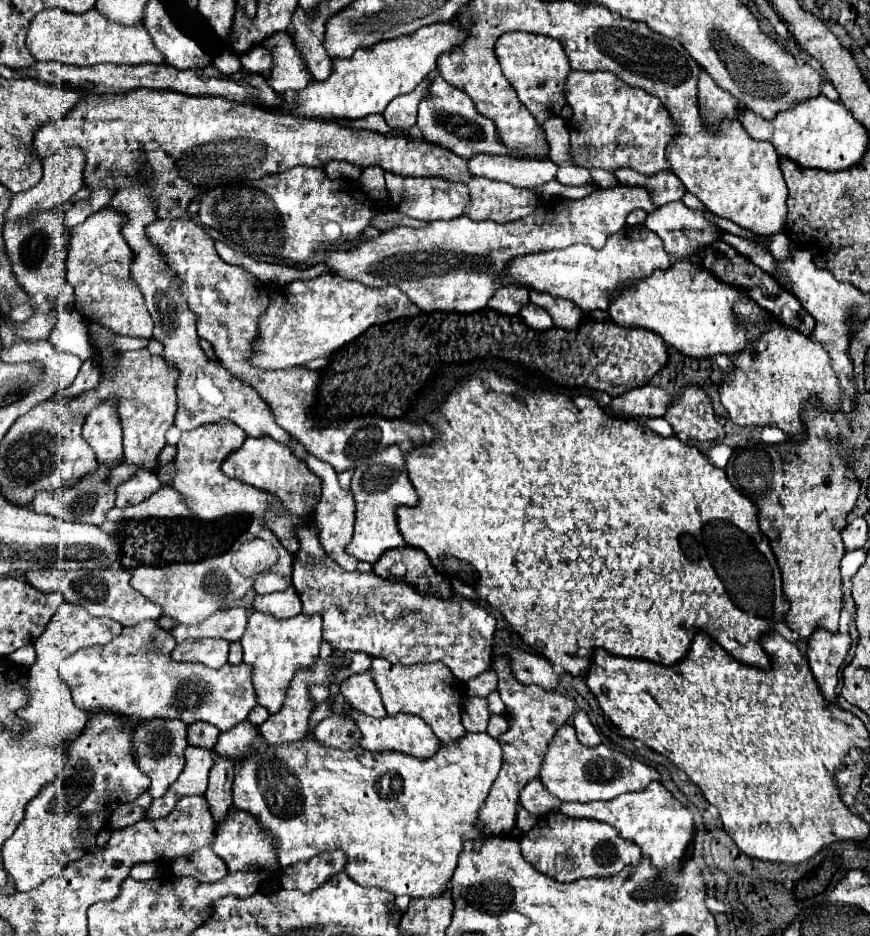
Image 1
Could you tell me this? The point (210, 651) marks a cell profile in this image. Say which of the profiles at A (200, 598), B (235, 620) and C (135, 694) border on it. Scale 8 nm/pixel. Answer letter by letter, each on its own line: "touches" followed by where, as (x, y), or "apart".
A: apart
B: touches (204, 638)
C: touches (193, 661)

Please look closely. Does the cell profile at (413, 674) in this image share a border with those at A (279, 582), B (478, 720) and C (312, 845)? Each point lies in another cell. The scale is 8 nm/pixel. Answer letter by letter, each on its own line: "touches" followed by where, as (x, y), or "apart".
A: apart
B: touches (461, 714)
C: touches (455, 741)

